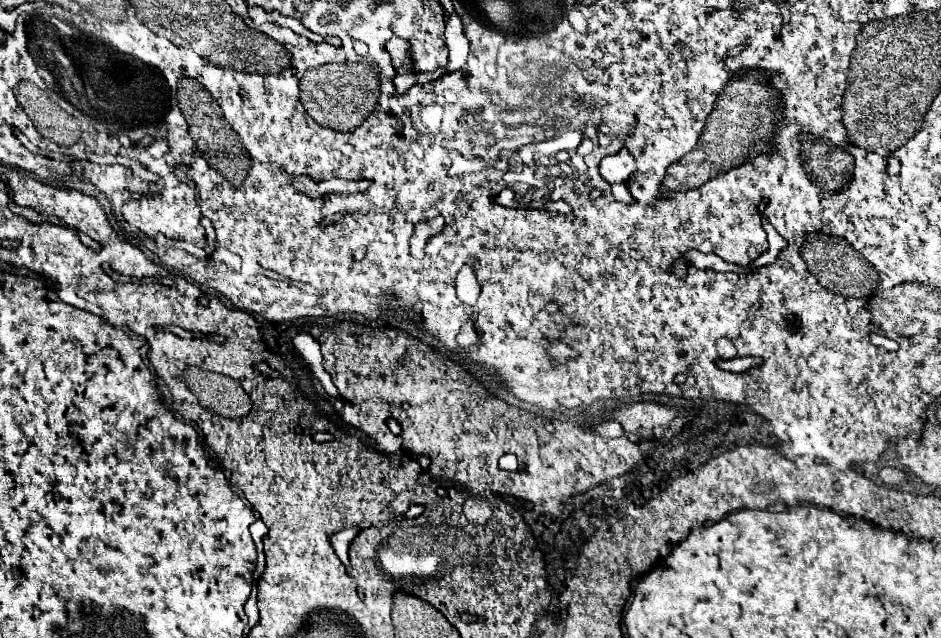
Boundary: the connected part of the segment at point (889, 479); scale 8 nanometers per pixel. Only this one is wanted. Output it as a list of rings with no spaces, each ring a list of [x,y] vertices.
[[[890,467],[880,469],[878,477],[880,477],[884,483],[888,483],[888,485],[898,485],[898,483],[906,481],[906,473],[904,473],[904,471],[900,471],[900,469],[890,469]]]

